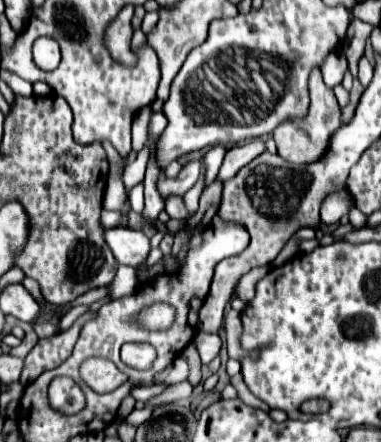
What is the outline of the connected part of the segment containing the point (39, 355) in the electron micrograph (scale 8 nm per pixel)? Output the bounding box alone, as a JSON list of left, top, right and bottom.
[20,314,86,386]

